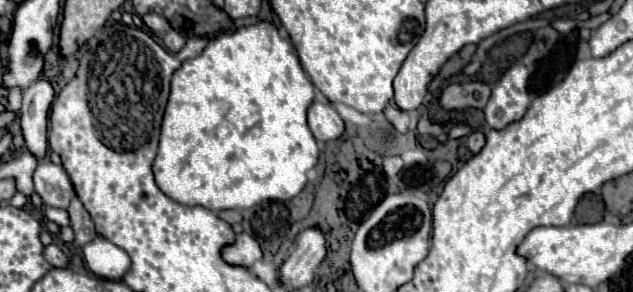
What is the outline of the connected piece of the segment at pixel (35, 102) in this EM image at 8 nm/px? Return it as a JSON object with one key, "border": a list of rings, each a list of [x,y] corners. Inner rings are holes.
{"border":[[[36,81],[24,89],[22,109],[20,109],[20,127],[26,149],[42,161],[48,151],[48,109],[54,99],[54,89],[48,81]]]}

